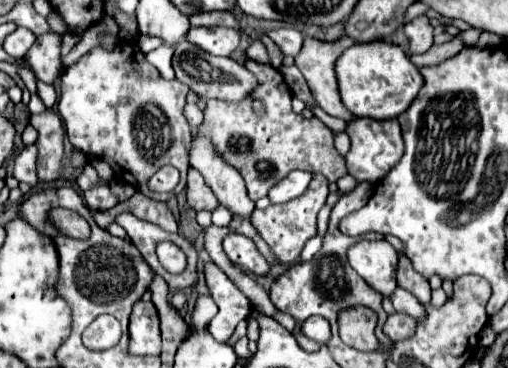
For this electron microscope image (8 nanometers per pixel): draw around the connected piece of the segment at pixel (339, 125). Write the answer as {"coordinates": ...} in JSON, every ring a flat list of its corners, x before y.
{"coordinates":[[319,106,311,108,311,111,317,118,323,121,323,123,327,125,334,133,345,132,346,129,345,121,328,115]]}

